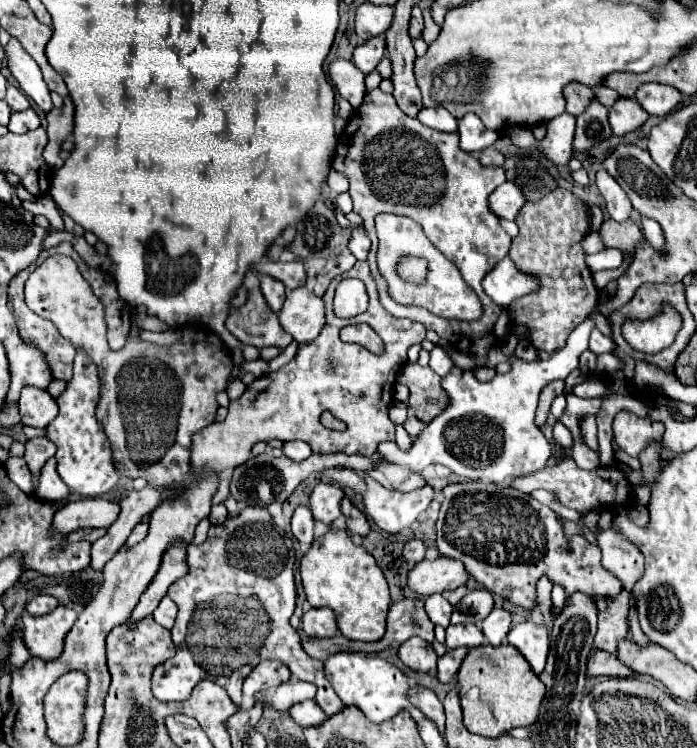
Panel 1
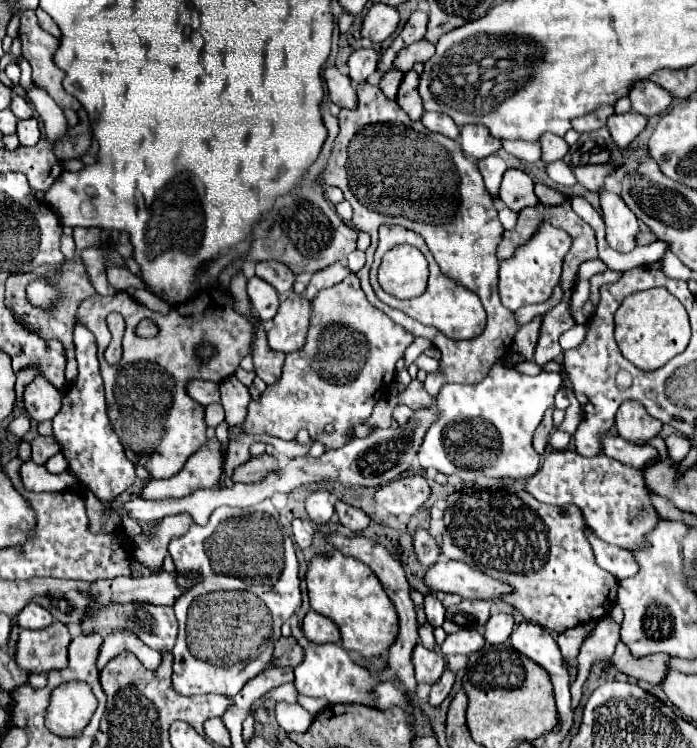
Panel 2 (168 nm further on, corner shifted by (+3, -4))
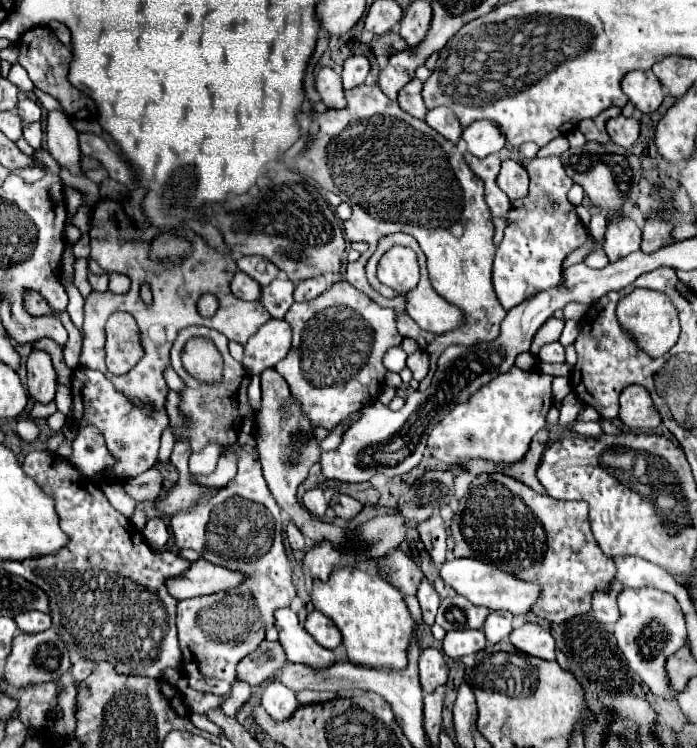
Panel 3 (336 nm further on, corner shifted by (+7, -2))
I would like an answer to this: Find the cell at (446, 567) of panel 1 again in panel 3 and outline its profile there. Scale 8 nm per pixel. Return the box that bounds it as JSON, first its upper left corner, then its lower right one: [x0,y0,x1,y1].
[440,558,542,616]

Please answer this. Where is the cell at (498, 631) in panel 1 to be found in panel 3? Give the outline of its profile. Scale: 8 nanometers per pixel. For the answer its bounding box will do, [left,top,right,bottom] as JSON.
[482,612,512,644]

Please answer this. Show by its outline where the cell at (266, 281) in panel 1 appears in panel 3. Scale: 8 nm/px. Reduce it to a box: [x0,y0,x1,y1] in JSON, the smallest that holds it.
[230,272,260,300]

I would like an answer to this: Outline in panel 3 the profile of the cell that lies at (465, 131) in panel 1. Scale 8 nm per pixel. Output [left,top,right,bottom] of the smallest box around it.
[462,120,506,158]

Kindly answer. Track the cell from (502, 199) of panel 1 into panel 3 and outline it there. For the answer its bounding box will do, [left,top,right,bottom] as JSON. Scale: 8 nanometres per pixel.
[498,160,528,200]

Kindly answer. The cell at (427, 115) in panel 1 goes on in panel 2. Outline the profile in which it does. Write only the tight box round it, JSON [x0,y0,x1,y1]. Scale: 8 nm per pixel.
[422,112,460,138]

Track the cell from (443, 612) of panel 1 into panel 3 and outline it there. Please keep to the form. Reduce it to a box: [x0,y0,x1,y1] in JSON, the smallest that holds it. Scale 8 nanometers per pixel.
[416,578,440,626]

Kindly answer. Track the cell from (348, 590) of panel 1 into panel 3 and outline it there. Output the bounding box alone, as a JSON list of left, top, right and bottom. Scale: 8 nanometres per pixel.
[304,566,418,670]

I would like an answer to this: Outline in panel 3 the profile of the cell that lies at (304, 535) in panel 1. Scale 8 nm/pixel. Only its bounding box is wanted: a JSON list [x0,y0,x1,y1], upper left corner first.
[286,522,306,550]

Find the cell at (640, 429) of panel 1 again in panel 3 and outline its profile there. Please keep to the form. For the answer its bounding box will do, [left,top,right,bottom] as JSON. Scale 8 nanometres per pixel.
[620,384,662,430]

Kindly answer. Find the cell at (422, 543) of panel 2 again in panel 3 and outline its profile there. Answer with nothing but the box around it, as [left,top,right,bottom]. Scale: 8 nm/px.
[416,514,446,566]

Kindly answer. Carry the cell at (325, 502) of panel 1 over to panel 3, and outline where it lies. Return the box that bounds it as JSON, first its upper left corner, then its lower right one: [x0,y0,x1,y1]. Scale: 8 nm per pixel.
[302,488,328,516]

